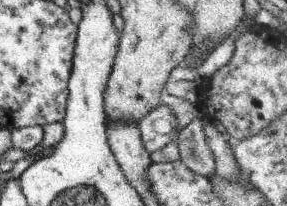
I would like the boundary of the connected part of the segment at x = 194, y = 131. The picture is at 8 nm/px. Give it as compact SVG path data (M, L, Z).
M194 118L176 135L178 161L190 172L209 178L215 175L213 154L206 145L202 118Z

